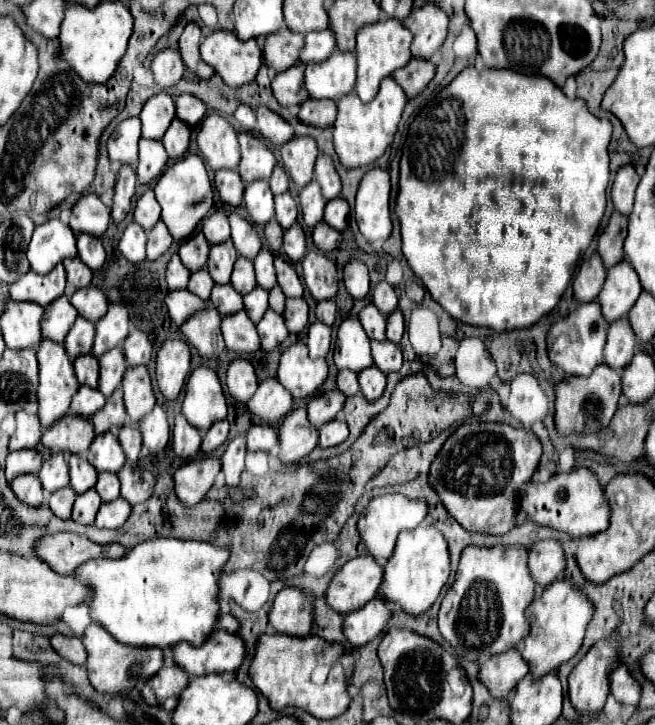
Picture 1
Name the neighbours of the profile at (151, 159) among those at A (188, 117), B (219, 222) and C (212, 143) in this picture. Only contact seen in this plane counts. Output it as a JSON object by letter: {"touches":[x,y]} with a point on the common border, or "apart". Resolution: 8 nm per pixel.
{"A":"apart","B":"apart","C":"apart"}

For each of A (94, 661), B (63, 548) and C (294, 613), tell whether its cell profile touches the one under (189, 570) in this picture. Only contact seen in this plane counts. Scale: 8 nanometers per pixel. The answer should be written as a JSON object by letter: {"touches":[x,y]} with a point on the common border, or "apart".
{"A":{"touches":[123,642]},"B":{"touches":[95,558]},"C":"apart"}

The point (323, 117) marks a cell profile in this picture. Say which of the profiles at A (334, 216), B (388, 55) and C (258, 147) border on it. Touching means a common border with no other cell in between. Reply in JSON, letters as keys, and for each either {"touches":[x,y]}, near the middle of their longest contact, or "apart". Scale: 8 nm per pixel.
{"A":"apart","B":"apart","C":"apart"}

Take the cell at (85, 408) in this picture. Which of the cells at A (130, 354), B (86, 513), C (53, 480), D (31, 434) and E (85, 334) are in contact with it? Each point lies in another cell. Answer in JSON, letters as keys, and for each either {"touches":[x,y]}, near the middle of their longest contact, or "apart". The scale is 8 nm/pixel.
{"A":"apart","B":"apart","C":"apart","D":"apart","E":"apart"}

